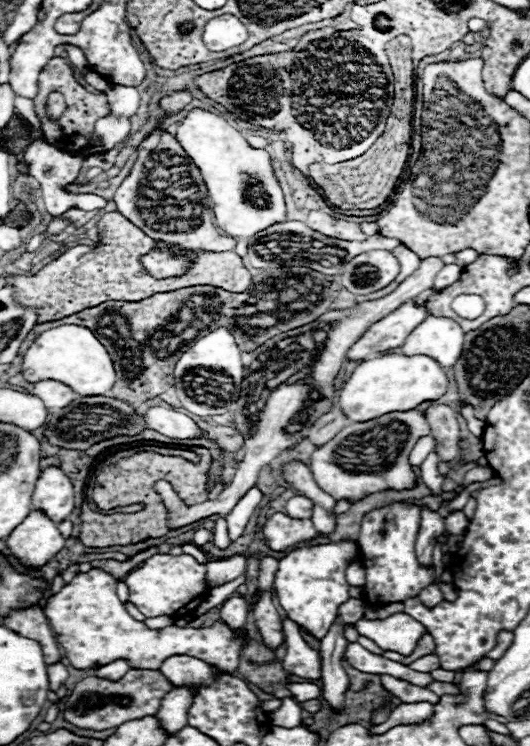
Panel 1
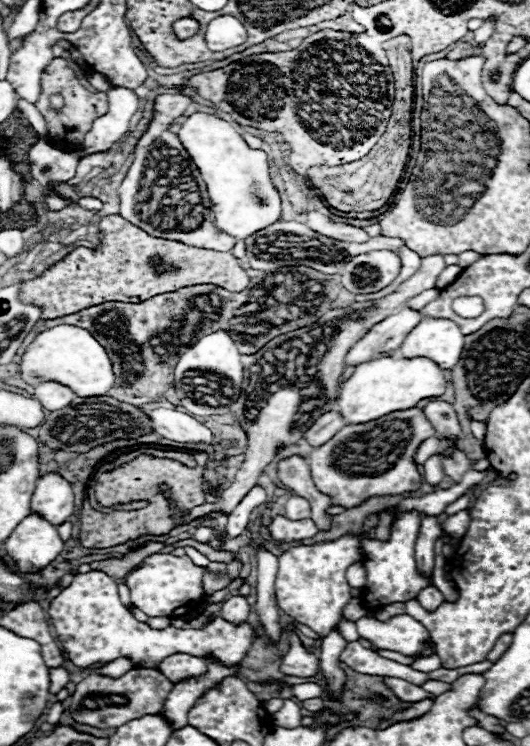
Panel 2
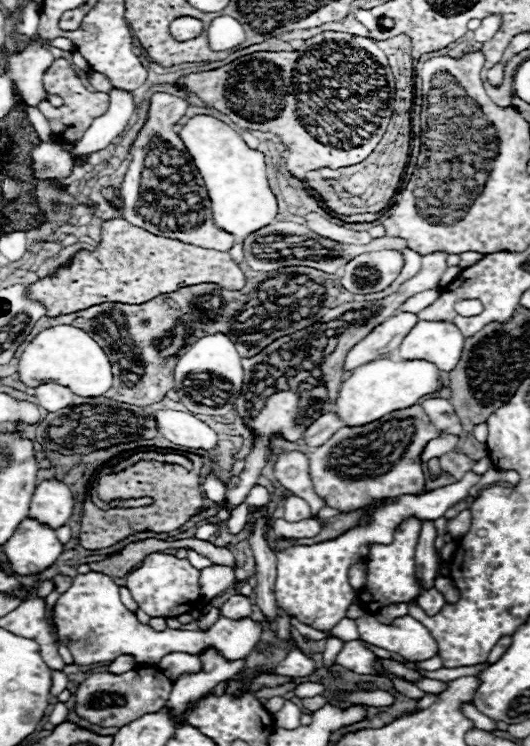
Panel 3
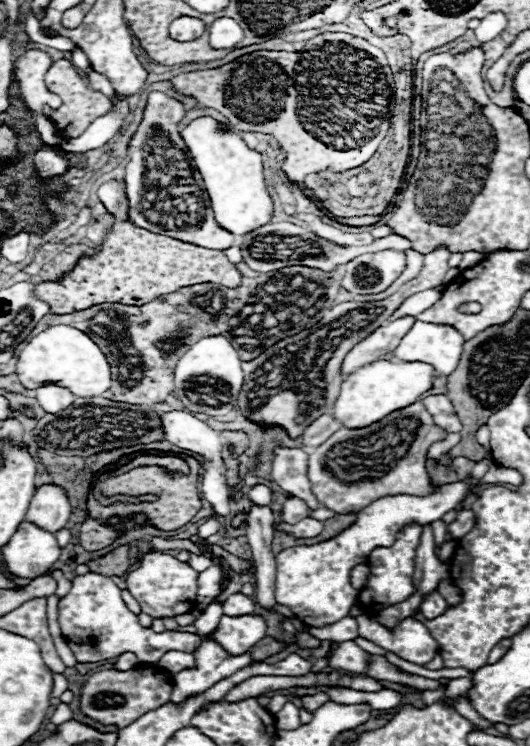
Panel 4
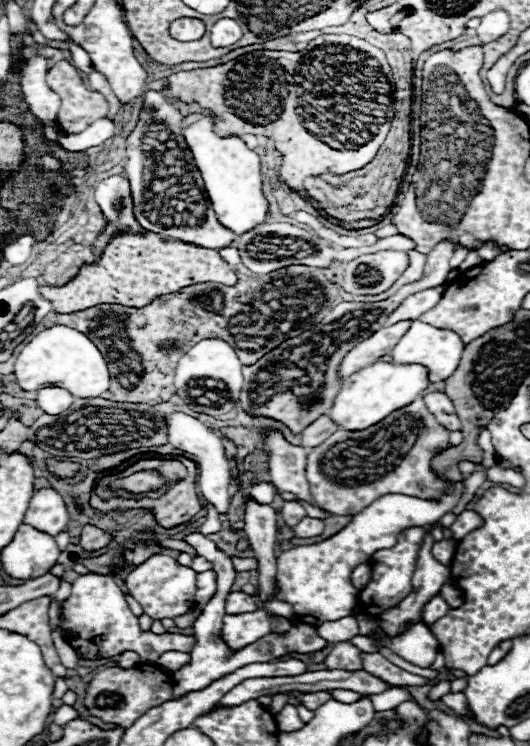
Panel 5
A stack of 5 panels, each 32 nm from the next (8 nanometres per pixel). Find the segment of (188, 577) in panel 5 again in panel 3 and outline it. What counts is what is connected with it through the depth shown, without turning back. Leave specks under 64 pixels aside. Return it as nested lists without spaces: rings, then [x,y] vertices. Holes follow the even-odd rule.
[[[150,554],[142,560],[142,566],[132,570],[126,578],[126,586],[132,592],[134,602],[148,616],[174,618],[192,610],[200,598],[200,570],[194,568],[188,558],[176,558],[172,554]]]

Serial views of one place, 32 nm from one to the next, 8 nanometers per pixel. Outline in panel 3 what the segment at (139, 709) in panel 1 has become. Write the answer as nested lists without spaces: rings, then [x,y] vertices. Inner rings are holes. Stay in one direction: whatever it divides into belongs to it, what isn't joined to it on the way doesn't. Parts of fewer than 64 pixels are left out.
[[[138,666],[120,676],[114,676],[108,672],[92,674],[84,682],[78,684],[76,694],[72,696],[70,710],[74,710],[78,718],[88,720],[90,724],[98,724],[102,728],[108,728],[108,726],[120,728],[144,714],[158,712],[166,704],[170,690],[172,690],[172,680],[166,678],[158,668]]]

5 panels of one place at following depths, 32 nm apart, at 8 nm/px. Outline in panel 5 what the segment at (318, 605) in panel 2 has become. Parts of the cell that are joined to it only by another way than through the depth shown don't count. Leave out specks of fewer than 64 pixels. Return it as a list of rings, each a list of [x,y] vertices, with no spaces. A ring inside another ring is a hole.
[[[464,482],[448,486],[446,494],[438,502],[404,494],[386,494],[382,498],[376,498],[370,506],[366,506],[366,510],[354,514],[354,520],[332,538],[310,546],[294,546],[282,552],[278,556],[276,574],[278,598],[292,604],[292,610],[300,618],[300,622],[312,626],[322,626],[324,622],[334,622],[348,616],[358,604],[360,594],[360,590],[356,590],[350,582],[352,570],[358,564],[368,562],[376,550],[392,548],[402,530],[410,526],[426,526],[438,522],[446,512],[450,512],[458,504],[462,492]]]

